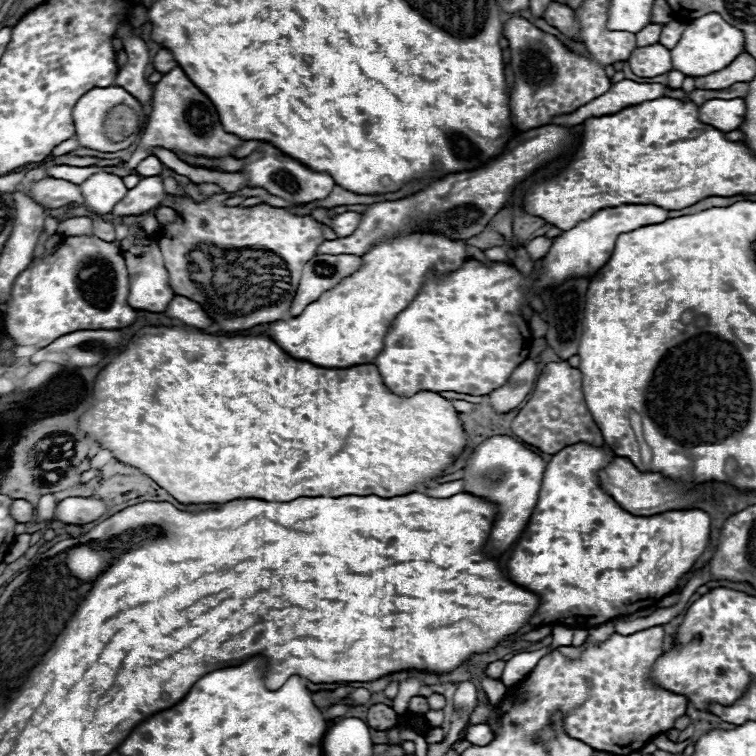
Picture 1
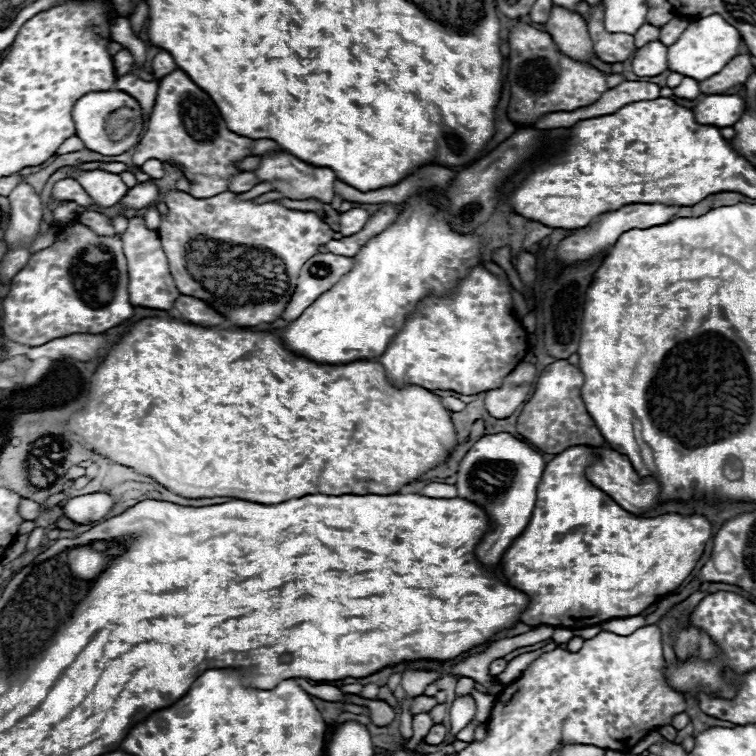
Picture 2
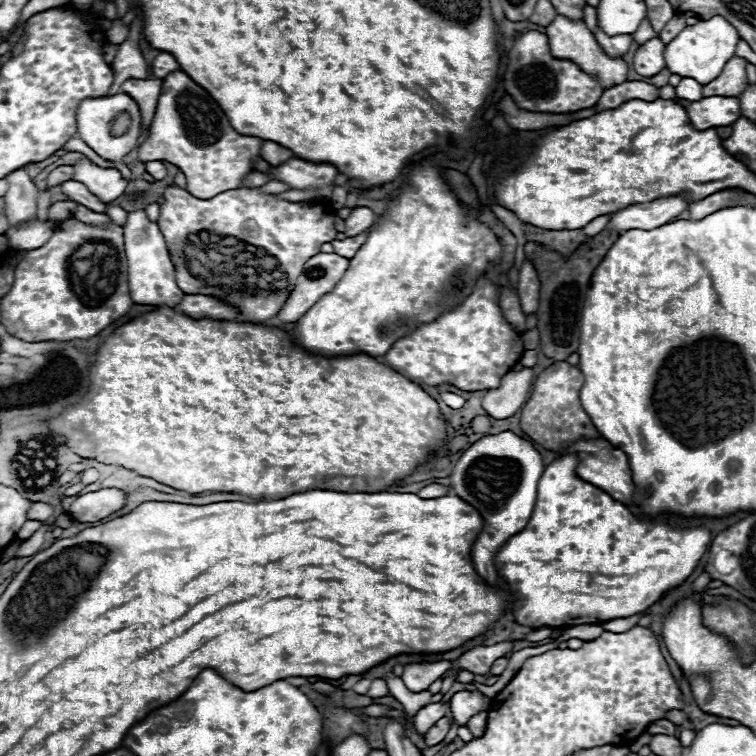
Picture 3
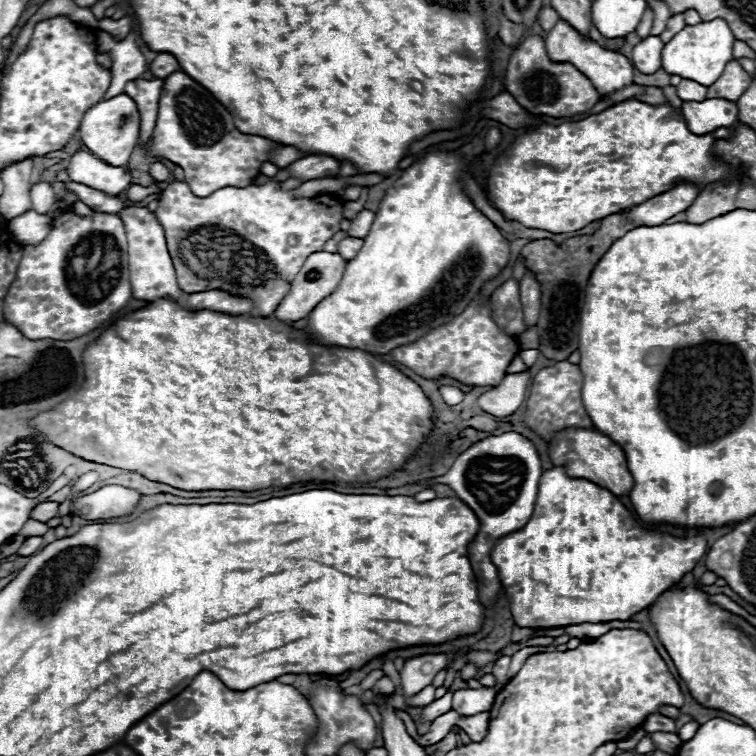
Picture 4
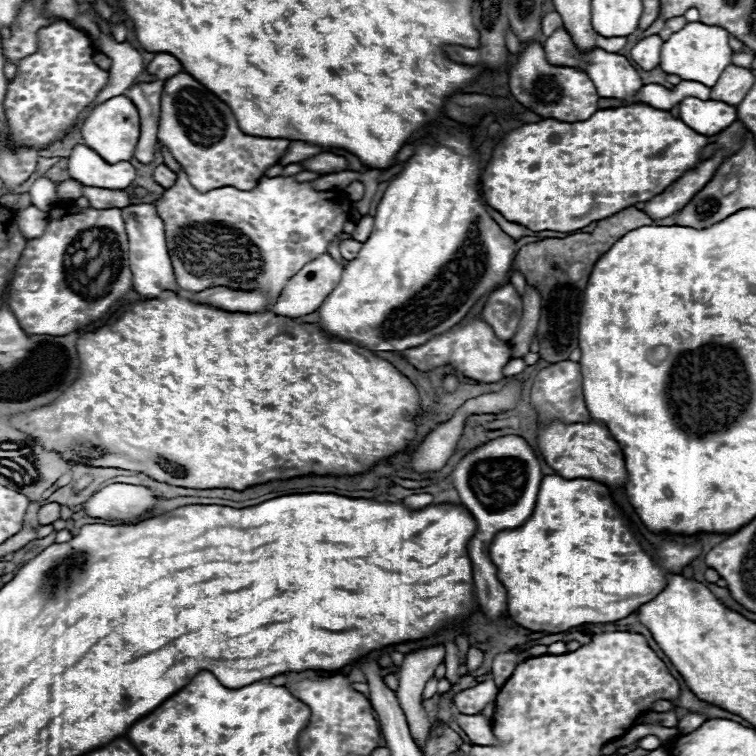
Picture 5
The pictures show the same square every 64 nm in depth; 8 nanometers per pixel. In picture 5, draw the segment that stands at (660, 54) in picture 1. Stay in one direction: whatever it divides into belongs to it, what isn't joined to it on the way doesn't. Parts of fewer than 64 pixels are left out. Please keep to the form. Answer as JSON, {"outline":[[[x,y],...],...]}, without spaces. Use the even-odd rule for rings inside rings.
{"outline":[[[654,34],[648,38],[642,38],[634,48],[632,48],[632,60],[642,68],[642,70],[654,70],[660,62],[660,48],[664,40]]]}

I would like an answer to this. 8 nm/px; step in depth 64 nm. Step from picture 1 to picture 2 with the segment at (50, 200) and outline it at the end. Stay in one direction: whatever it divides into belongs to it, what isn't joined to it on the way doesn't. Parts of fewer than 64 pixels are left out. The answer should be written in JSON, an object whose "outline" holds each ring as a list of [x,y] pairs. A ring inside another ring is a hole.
{"outline":[[[70,178],[58,180],[50,190],[50,198],[58,200],[58,202],[76,202],[78,206],[92,206],[92,202],[90,202],[88,194],[82,190],[82,186]]]}

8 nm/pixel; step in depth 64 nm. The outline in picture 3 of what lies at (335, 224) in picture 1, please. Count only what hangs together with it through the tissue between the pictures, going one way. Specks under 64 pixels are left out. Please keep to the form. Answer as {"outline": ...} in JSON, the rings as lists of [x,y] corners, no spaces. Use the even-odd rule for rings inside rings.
{"outline":[[[354,208],[352,212],[350,212],[350,216],[344,220],[346,222],[346,230],[344,230],[344,234],[346,236],[354,236],[354,234],[360,234],[362,230],[368,230],[372,224],[374,224],[374,220],[376,220],[376,216],[374,216],[374,212],[370,210],[370,208]]]}

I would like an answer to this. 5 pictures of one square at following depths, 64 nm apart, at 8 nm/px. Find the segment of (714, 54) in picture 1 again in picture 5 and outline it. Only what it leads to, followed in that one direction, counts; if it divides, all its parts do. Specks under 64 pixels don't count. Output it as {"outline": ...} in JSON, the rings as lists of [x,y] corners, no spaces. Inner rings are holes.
{"outline":[[[688,22],[682,30],[674,32],[670,40],[664,42],[662,56],[660,56],[660,68],[666,74],[680,76],[682,80],[694,80],[704,86],[714,86],[732,58],[732,48],[728,40],[730,40],[730,32],[720,26]]]}

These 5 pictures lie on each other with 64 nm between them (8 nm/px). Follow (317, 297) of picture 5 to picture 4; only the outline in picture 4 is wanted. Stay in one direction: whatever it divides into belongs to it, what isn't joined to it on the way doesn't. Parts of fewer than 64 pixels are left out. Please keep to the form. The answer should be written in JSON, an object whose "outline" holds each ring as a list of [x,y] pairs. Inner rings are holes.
{"outline":[[[316,252],[312,254],[302,270],[298,272],[298,276],[294,278],[294,282],[290,284],[290,292],[286,294],[286,298],[280,302],[278,310],[274,312],[274,318],[282,320],[282,322],[294,322],[294,320],[300,320],[300,318],[306,318],[310,314],[310,310],[322,300],[326,298],[328,294],[334,292],[334,288],[338,286],[340,278],[342,278],[342,272],[346,268],[346,260],[340,256],[340,254],[332,254],[332,252]]]}

